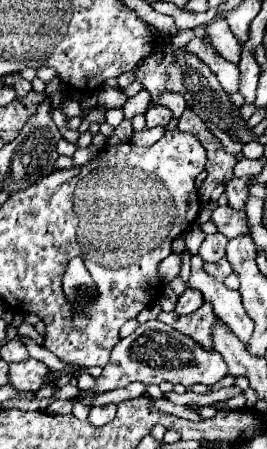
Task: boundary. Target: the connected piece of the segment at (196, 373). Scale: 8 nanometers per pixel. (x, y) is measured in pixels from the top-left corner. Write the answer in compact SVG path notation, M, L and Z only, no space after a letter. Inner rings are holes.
M152 320L146 324L140 324L128 338L120 340L110 354L108 364L104 366L102 374L96 378L96 386L82 392L80 400L86 406L92 406L94 394L104 394L122 386L128 386L130 382L142 382L142 384L160 384L160 382L172 382L172 384L184 384L186 388L194 384L206 384L212 386L220 378L226 376L226 364L218 352L208 352L202 346L198 346L192 338L182 336L168 324L162 324L160 320Z

